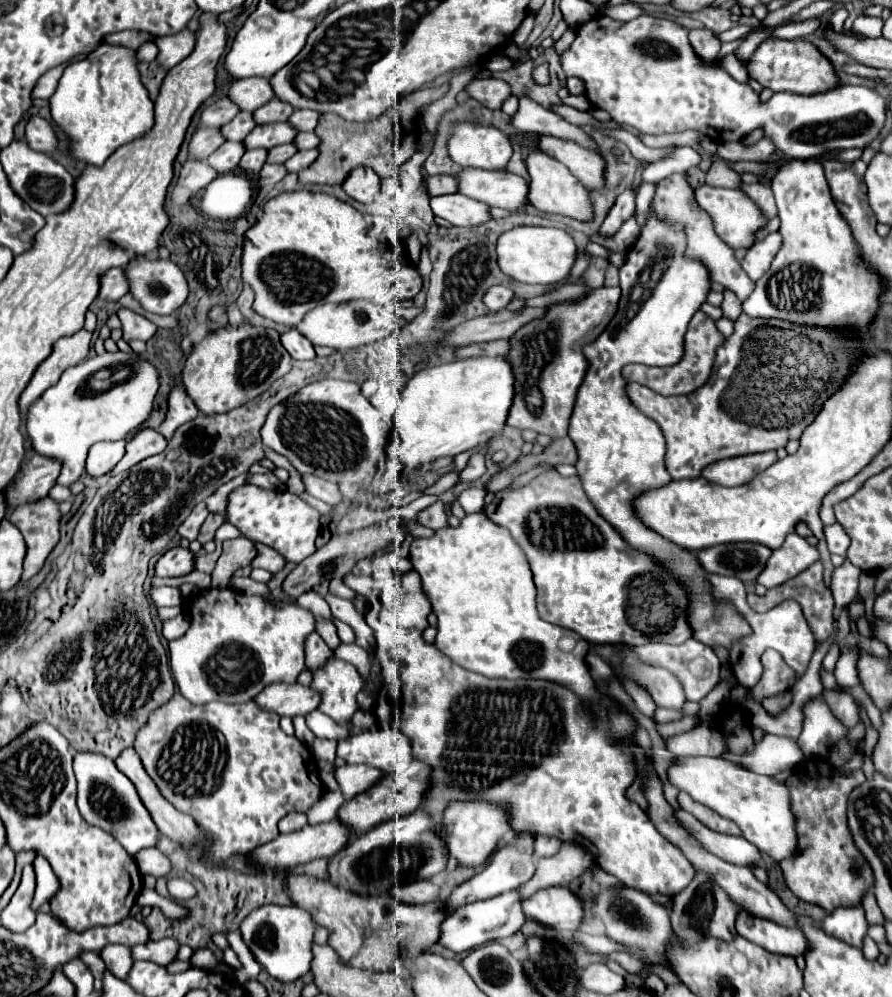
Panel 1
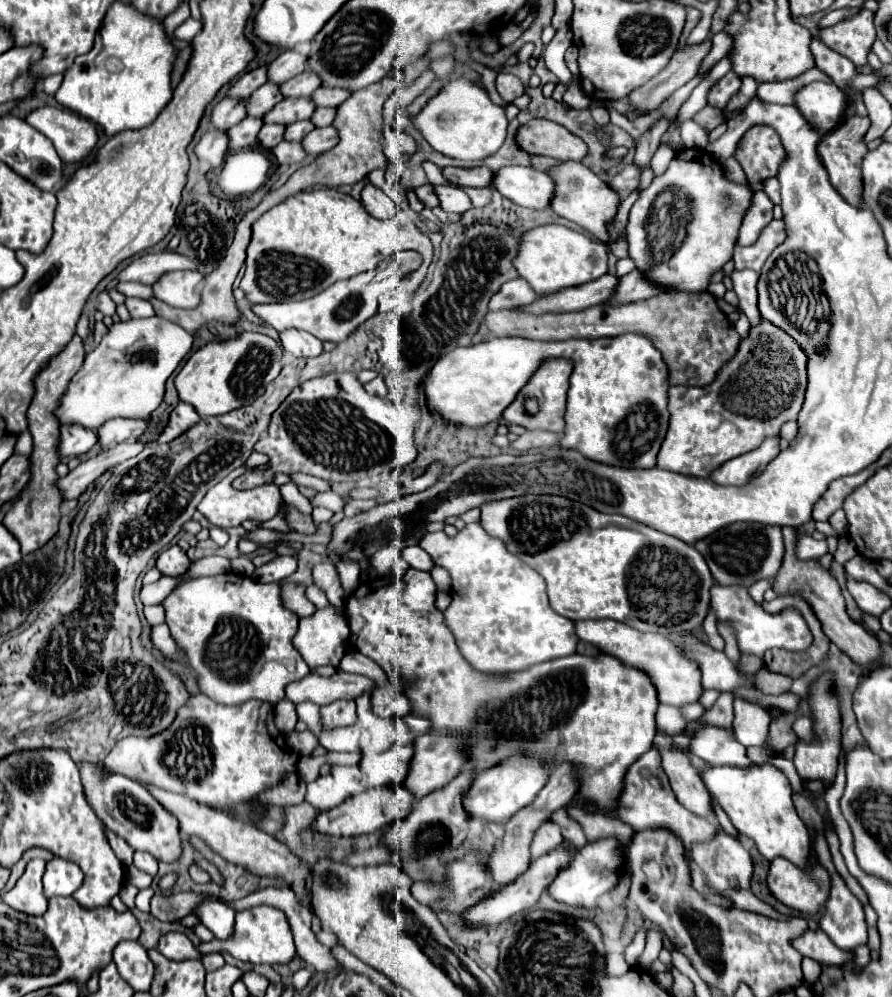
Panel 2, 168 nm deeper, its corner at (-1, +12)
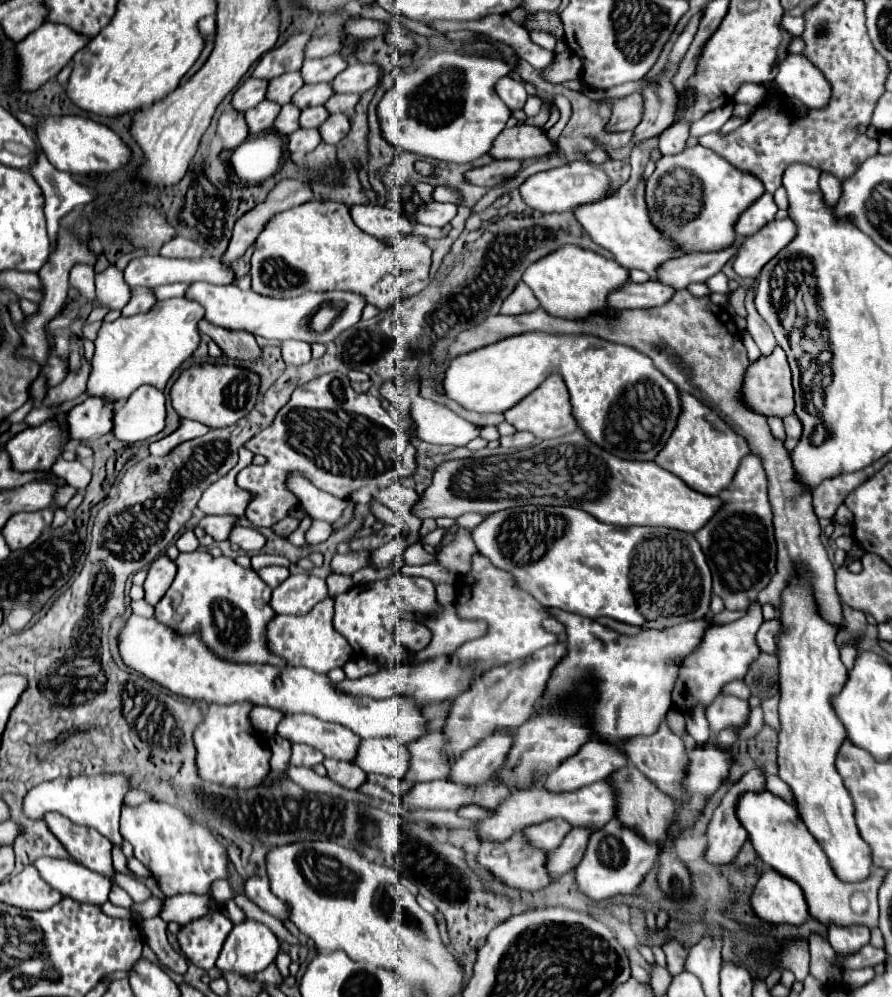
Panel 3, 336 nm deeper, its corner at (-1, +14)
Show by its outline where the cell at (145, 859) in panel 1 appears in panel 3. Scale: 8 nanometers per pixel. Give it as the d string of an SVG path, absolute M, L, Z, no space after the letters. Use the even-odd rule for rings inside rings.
M216 880L216 884L212 884L212 892L214 892L214 898L220 902L234 900L234 890L226 880Z

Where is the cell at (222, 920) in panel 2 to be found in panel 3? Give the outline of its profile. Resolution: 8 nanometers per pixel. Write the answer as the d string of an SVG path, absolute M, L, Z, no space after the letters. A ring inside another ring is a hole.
M180 894L172 898L164 898L164 904L160 908L160 918L164 922L178 922L188 924L204 914L208 914L208 896L196 896L196 894Z

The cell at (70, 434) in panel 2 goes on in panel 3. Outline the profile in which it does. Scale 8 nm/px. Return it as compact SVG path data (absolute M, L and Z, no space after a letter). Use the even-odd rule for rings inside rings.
M90 396L86 404L76 406L68 414L70 438L82 442L96 434L108 434L112 430L112 418L114 418L114 402L102 396Z

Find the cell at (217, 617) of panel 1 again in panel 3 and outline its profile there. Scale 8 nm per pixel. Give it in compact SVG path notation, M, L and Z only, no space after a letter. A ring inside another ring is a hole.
M194 550L188 554L180 554L176 560L176 578L160 604L156 604L156 620L162 624L170 624L170 628L176 628L176 632L202 632L202 640L212 648L218 656L224 656L226 660L240 660L240 662L256 662L256 664L286 664L286 660L272 656L272 652L266 650L264 644L264 628L268 620L274 616L274 610L270 608L270 594L272 590L260 580L260 576L252 568L242 568L236 564L236 560L220 556L214 558L210 552Z

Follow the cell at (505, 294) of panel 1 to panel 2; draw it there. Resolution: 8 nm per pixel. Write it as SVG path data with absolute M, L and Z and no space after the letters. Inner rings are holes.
M516 278L516 280L502 284L502 288L490 298L490 310L504 310L504 308L522 306L522 304L534 302L536 296L538 294L534 292L532 286L528 286L528 282L524 278Z

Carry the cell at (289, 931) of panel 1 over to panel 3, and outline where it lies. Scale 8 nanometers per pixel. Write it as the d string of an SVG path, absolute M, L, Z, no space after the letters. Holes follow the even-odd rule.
M246 920L232 928L216 960L216 968L220 972L252 976L272 964L278 952L280 942L274 932L262 922Z

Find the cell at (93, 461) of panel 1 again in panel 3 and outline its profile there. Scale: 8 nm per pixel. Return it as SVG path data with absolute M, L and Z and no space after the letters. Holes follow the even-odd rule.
M144 384L124 404L116 406L112 432L124 442L148 440L164 430L164 420L164 392Z

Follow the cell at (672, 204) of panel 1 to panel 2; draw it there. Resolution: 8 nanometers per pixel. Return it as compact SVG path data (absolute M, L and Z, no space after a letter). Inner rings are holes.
M734 270L730 274L730 278L732 278L732 284L734 284L734 292L740 298L740 308L748 316L750 324L760 322L760 312L758 312L758 306L756 306L758 274L754 270Z

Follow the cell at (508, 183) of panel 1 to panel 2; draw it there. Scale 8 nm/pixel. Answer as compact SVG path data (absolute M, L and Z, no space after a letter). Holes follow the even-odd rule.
M504 166L494 174L492 186L518 206L544 210L552 200L554 182L544 172L528 166Z

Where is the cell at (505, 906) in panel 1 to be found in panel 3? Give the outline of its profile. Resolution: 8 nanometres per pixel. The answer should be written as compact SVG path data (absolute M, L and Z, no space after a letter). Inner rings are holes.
M572 828L568 832L568 838L564 838L564 844L556 848L556 852L550 854L548 858L548 872L552 874L554 880L558 880L562 874L568 870L574 870L578 862L584 856L584 850L588 846L592 830L590 828Z

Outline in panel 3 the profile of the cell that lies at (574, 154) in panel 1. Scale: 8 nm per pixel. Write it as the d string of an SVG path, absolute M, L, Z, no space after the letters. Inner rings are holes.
M518 124L514 128L502 130L494 146L490 148L490 156L494 160L506 160L506 158L542 158L552 150L552 144L542 128L534 128L528 124Z

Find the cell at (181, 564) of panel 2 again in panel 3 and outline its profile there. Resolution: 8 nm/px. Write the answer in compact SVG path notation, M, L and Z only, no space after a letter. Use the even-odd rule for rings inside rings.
M162 554L148 570L148 576L144 582L144 600L150 606L156 606L160 598L166 594L166 590L170 588L174 576L176 576L174 562L166 554Z

